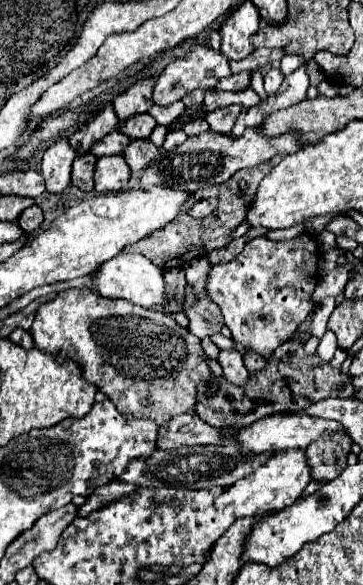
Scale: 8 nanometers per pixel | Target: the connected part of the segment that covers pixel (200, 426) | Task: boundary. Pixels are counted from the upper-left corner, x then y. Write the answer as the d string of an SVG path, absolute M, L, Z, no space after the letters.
M183 413L169 419L159 427L157 447L159 449L177 449L187 445L209 445L219 443L221 435L217 427L211 427L199 419L195 413Z

